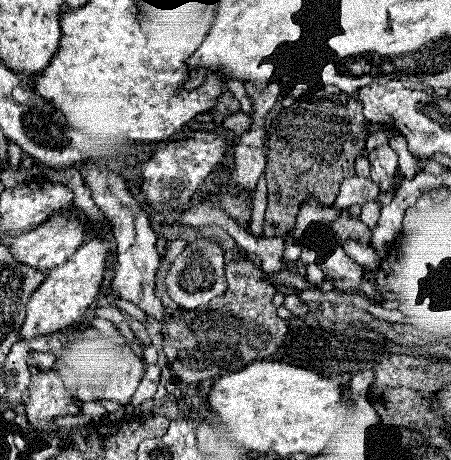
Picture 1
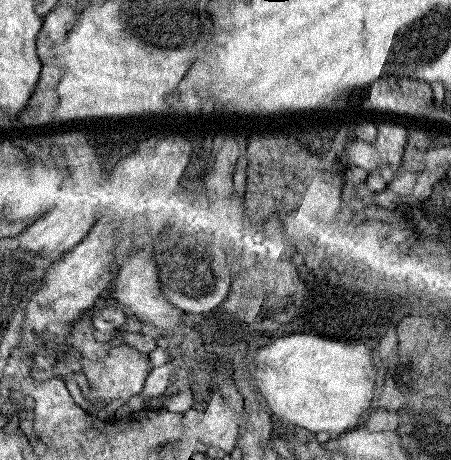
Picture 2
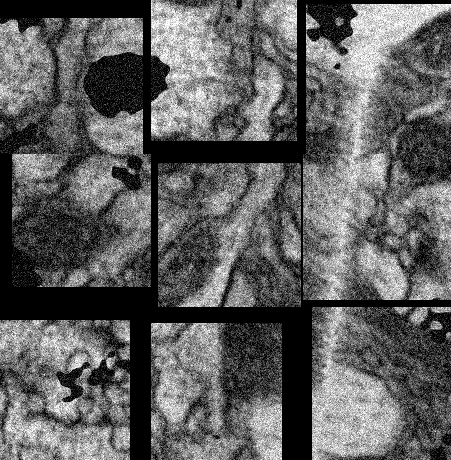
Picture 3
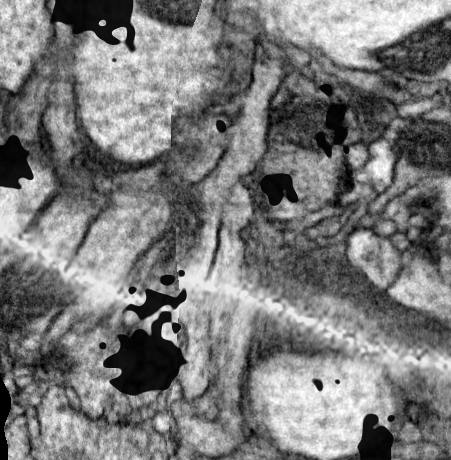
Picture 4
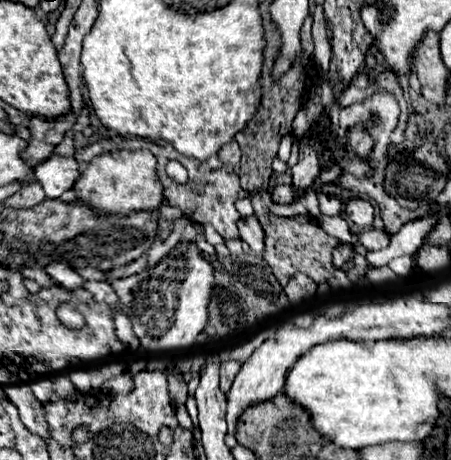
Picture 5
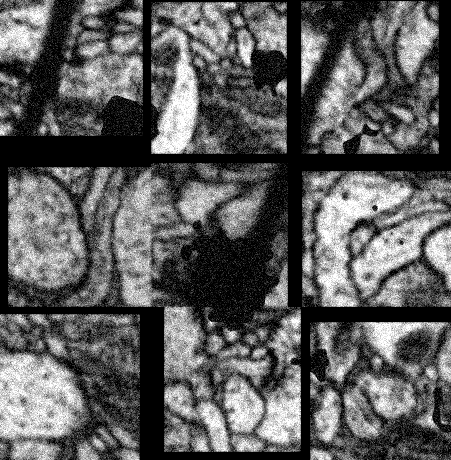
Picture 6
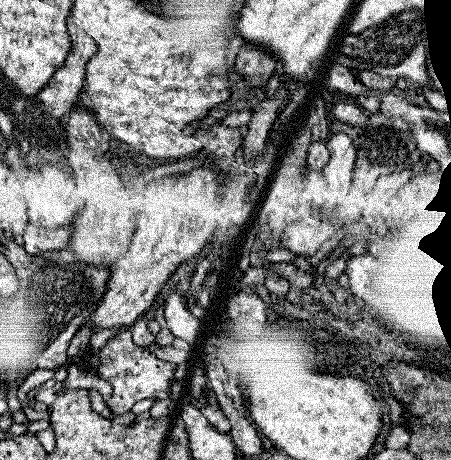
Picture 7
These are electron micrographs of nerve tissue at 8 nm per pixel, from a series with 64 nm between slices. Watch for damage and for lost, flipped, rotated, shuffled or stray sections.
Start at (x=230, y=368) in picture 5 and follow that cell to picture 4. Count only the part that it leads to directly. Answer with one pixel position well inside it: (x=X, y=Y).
(x=205, y=405)

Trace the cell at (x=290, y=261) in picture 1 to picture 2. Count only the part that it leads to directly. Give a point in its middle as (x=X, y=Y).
(x=273, y=228)

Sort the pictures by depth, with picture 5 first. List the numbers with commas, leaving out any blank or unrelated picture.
5, 6, 3, 4, 7, 2, 1

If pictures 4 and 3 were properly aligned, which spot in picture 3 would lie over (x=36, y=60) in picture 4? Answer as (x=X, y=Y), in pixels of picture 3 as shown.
(x=38, y=91)

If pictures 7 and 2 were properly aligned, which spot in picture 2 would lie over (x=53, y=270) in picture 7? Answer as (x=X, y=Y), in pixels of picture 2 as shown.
(x=3, y=253)

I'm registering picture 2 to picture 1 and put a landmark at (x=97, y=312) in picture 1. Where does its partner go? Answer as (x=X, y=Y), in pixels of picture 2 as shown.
(x=95, y=315)

